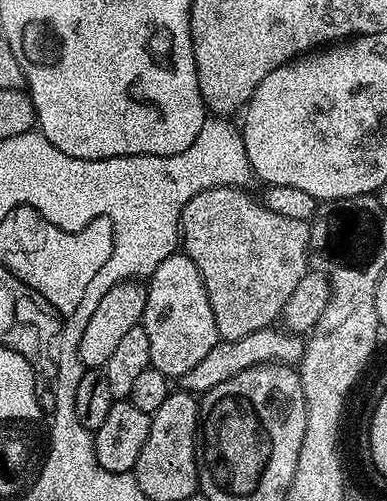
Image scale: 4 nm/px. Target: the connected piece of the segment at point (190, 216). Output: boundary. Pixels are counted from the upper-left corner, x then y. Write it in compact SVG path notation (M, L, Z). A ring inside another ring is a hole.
M212 188L203 190L187 202L181 212L180 239L185 255L195 262L215 314L215 326L221 340L238 340L255 330L270 327L284 313L285 304L299 286L306 272L310 271L309 229L303 220L283 218L275 210L267 210L260 199L248 196L239 188Z

